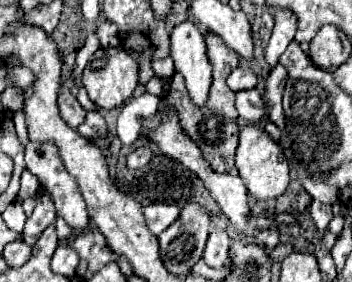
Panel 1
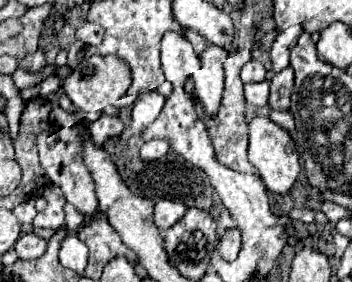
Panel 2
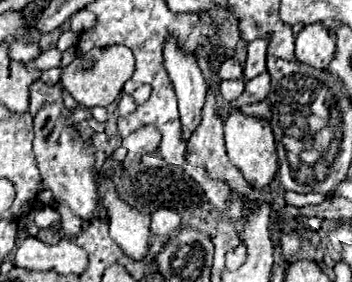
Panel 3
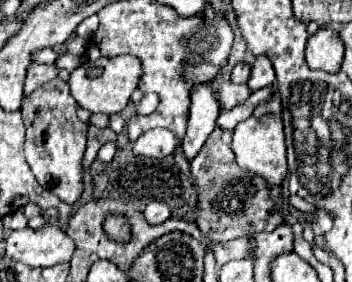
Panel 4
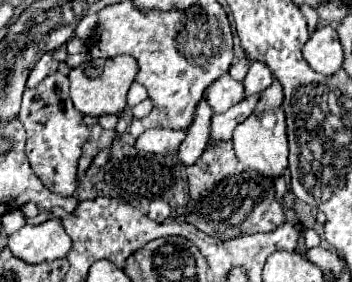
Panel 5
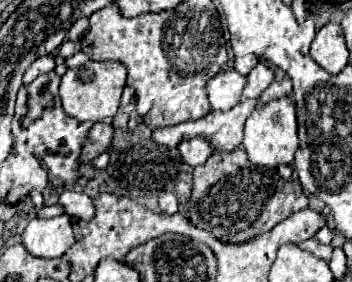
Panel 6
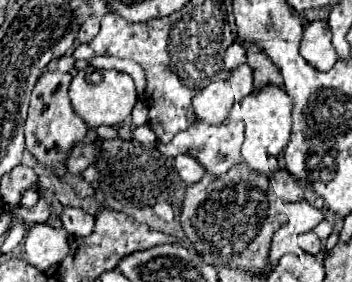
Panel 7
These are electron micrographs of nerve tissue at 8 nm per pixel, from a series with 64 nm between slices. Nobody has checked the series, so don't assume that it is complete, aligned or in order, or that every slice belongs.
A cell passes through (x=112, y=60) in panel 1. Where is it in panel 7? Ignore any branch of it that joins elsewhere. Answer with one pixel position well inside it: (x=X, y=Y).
(x=100, y=97)

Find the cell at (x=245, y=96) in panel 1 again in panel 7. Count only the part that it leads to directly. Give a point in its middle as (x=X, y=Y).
(x=212, y=105)

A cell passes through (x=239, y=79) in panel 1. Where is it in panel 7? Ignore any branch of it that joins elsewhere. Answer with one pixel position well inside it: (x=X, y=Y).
(x=236, y=55)

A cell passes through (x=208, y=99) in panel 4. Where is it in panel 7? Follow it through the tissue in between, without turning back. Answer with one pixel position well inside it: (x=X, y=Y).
(x=190, y=172)

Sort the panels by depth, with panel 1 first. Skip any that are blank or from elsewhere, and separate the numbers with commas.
1, 2, 3, 4, 5, 6, 7

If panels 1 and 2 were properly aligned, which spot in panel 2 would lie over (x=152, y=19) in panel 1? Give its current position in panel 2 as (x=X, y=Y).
(x=141, y=24)

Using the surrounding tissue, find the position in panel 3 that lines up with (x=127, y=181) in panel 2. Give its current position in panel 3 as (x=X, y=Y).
(x=126, y=192)

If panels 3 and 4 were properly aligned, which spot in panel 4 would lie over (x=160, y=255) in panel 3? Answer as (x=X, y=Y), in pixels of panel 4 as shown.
(x=150, y=249)

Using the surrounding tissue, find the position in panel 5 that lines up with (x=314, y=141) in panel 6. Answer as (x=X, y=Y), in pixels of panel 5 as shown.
(x=307, y=145)

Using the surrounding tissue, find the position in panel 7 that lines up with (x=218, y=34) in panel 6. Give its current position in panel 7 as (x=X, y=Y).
(x=222, y=22)

